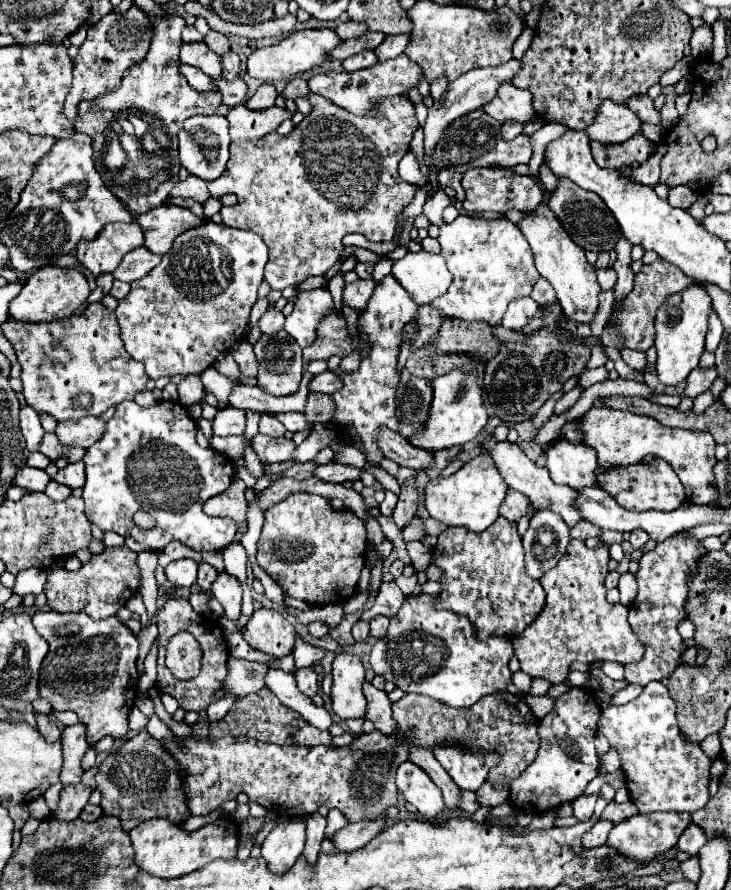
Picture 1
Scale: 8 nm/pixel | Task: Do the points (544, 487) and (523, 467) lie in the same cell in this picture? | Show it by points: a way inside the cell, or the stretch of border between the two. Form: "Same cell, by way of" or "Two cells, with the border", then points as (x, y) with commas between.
Same cell, by way of (537, 474)

